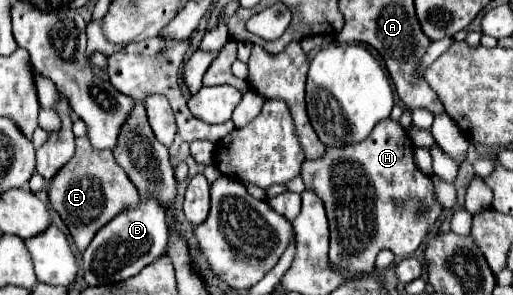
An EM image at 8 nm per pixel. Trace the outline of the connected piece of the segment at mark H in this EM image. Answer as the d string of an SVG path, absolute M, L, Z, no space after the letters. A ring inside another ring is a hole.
M391 118L381 120L363 142L327 148L321 158L303 160L301 178L325 204L331 230L329 260L355 274L371 272L375 256L385 248L397 258L411 256L443 210L433 198L431 180L415 166L407 132ZM395 200L407 200L407 208L397 210Z

